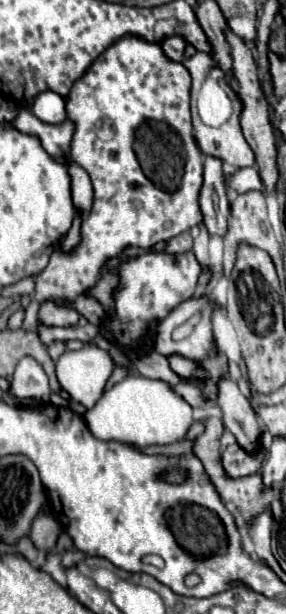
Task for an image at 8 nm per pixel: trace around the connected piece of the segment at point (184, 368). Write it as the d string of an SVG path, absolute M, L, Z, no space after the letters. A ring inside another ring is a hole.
M170 355L168 357L168 361L170 361L170 367L172 367L172 371L176 371L180 377L184 377L184 379L188 379L192 373L196 375L196 377L200 377L200 379L204 379L208 373L202 369L202 367L198 367L196 363L192 363L190 359L186 359L186 357L180 357L180 355Z

